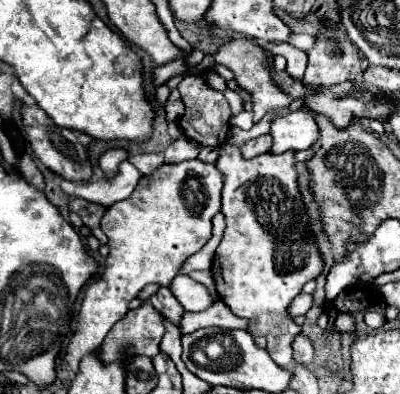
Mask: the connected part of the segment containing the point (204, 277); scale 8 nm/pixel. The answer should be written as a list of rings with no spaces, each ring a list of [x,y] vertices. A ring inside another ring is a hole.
[[[207,270],[207,272],[191,272],[189,276],[191,276],[191,278],[195,278],[197,282],[201,282],[203,286],[207,286],[207,288],[211,290],[211,294],[215,296],[215,300],[219,300],[217,292],[213,292],[213,278],[211,278],[211,272],[209,272],[209,270]]]

